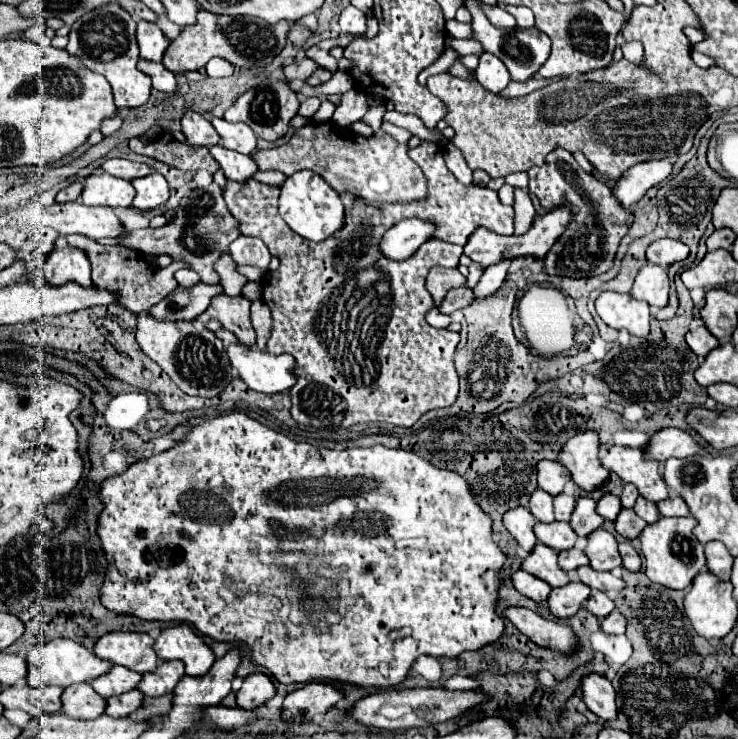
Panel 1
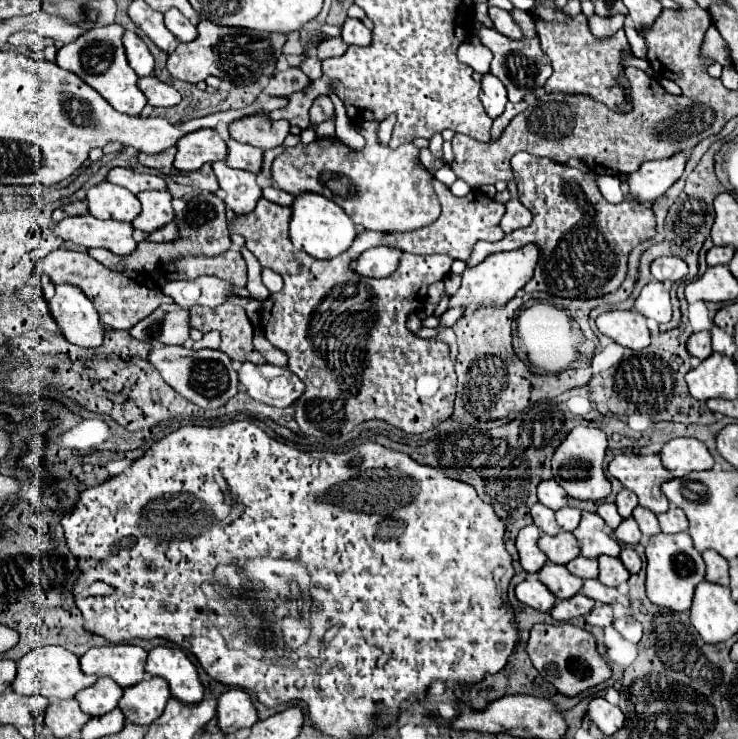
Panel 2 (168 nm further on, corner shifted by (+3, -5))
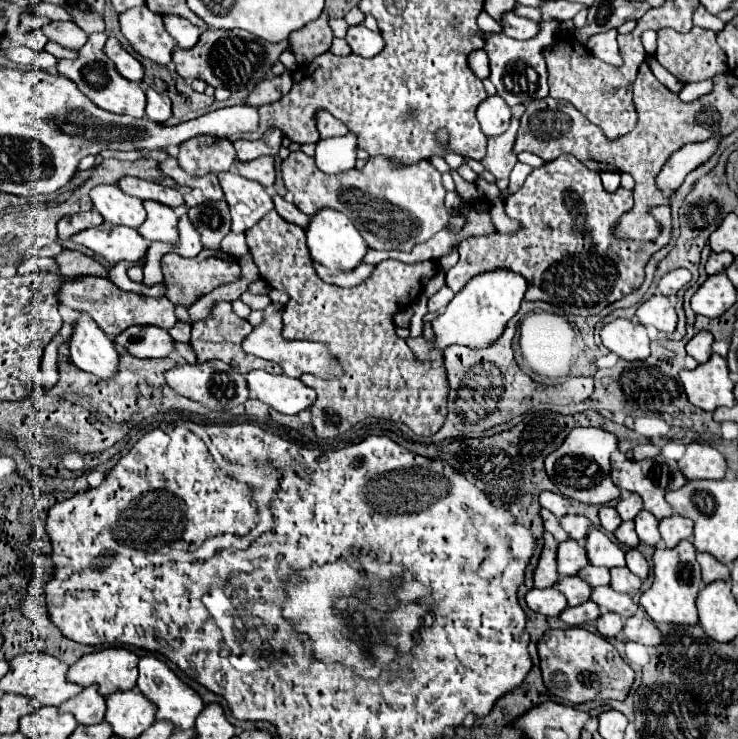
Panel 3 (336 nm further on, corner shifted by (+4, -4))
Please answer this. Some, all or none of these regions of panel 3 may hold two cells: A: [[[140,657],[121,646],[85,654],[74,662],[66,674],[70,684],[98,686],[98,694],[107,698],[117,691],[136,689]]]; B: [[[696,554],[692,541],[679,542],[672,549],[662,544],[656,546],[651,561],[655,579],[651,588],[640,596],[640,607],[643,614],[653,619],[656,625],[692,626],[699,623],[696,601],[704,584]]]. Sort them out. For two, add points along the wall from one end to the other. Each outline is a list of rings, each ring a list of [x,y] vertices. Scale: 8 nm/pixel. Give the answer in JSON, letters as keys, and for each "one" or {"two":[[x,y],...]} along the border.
{"A":"one","B":"one"}

